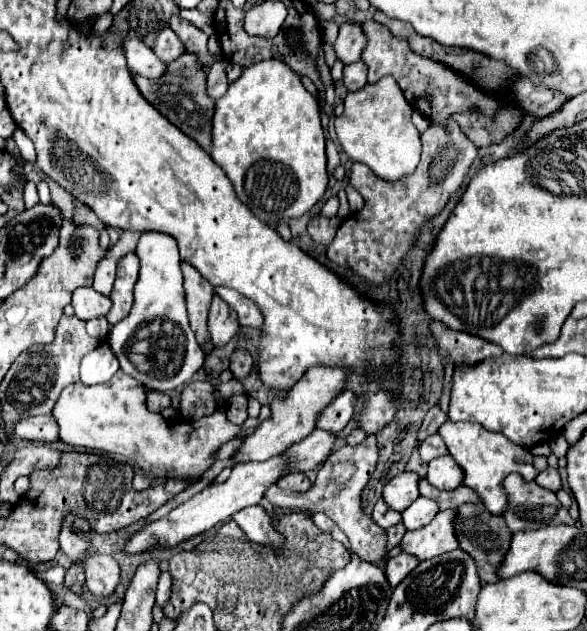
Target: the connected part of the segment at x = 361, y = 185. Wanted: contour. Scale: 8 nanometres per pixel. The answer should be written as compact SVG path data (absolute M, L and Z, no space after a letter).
M450 121L448 125L430 125L420 133L420 139L420 165L408 177L400 177L400 181L384 181L360 163L354 163L350 173L350 183L364 197L364 207L342 221L326 255L336 265L350 265L360 277L374 285L380 285L394 275L420 227L442 211L476 159L476 145L460 131L456 121Z

